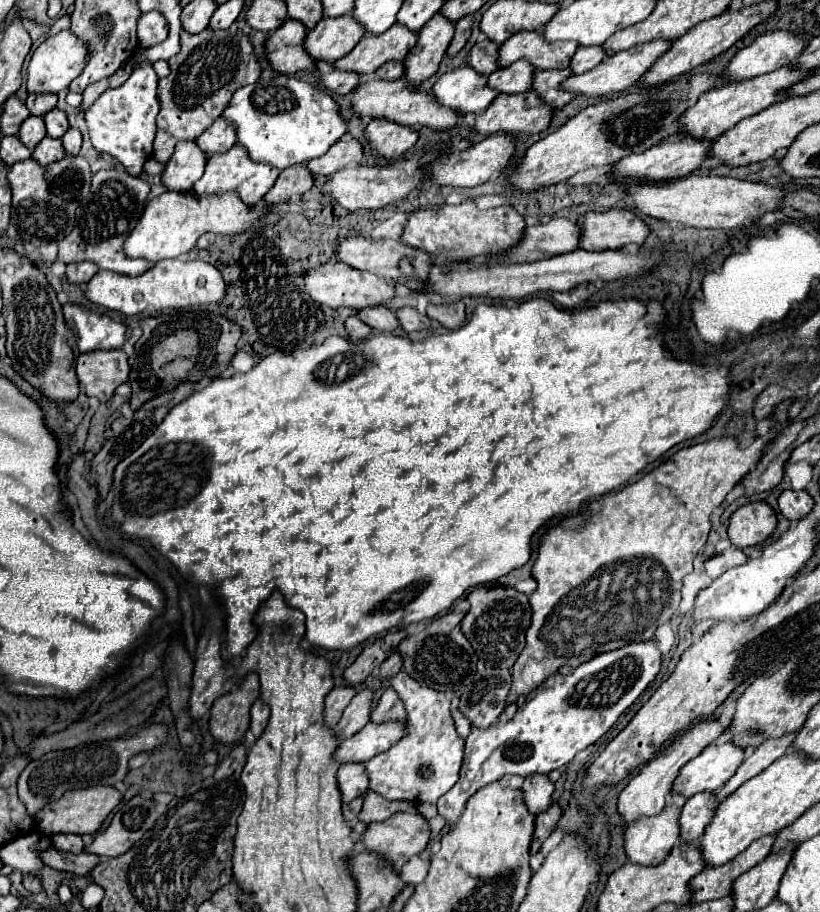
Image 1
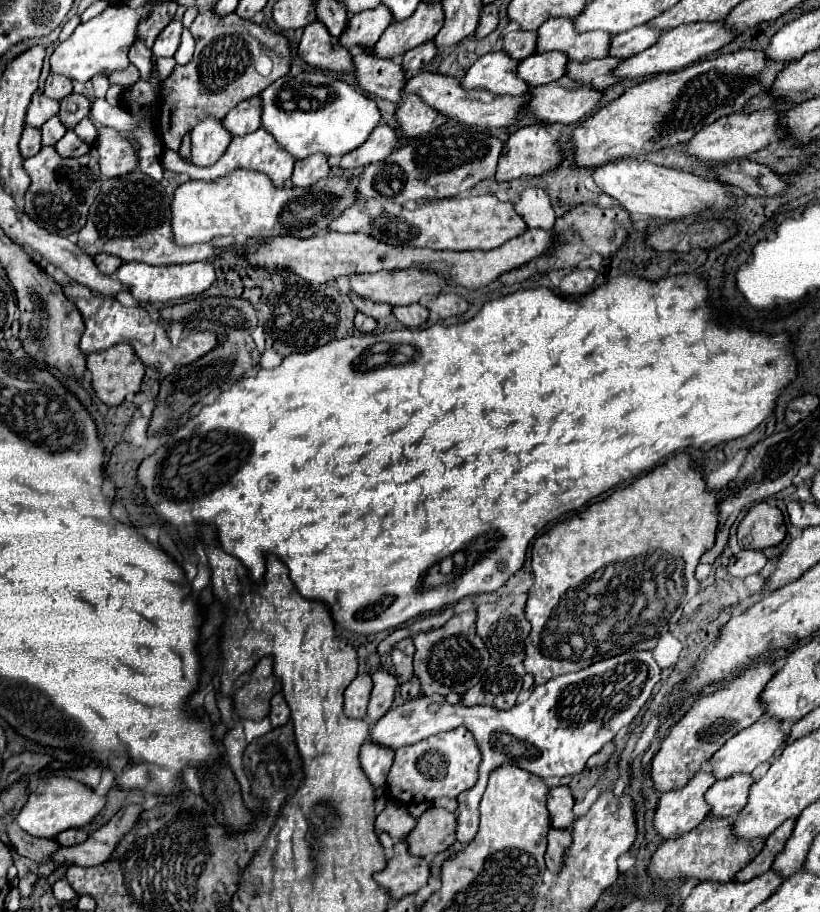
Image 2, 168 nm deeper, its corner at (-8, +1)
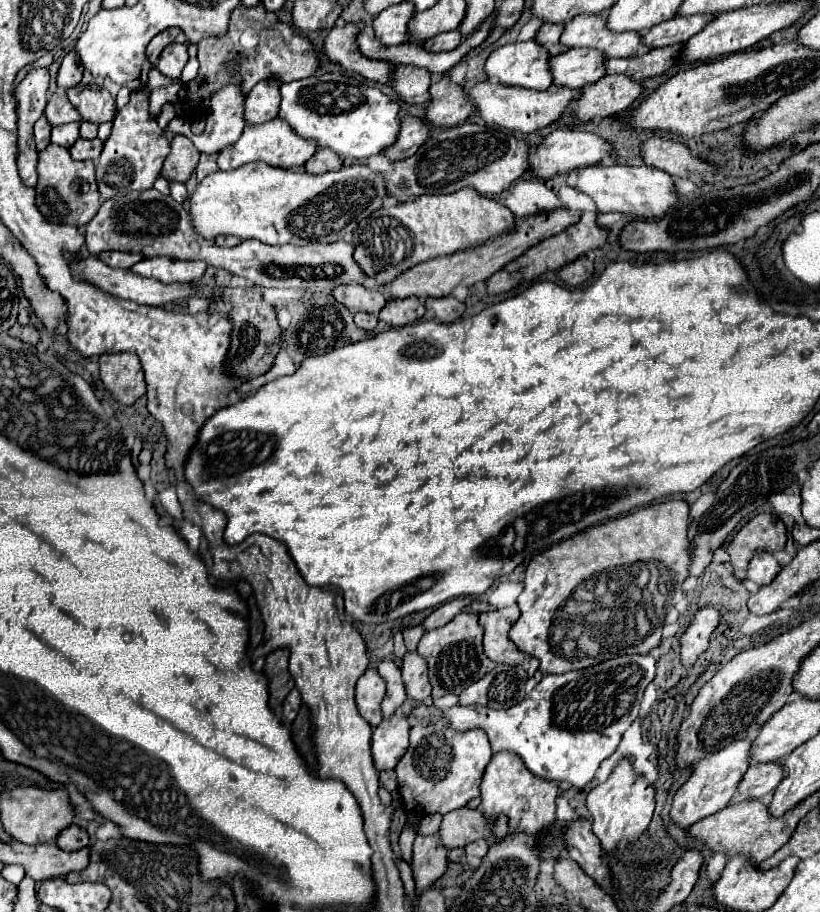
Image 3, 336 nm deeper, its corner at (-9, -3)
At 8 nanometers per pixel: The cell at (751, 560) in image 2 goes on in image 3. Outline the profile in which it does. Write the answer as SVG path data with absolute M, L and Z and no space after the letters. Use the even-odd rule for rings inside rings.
M761 552L751 558L747 578L751 582L755 582L757 586L763 586L763 584L773 582L775 576L779 574L779 570L781 570L781 564L769 552Z

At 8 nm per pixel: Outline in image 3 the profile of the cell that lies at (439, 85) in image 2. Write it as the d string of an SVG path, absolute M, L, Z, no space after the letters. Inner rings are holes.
M479 82L465 90L471 102L477 106L479 116L491 124L513 132L535 132L561 118L561 114L577 100L579 90L565 86L549 86L547 90L523 90L521 86L503 86L499 82Z

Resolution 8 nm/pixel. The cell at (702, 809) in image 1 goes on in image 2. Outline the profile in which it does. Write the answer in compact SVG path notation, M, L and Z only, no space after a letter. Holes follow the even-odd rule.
M734 774L732 778L718 780L710 790L704 794L710 816L720 818L734 818L748 800L748 788L754 784L754 780L748 774Z

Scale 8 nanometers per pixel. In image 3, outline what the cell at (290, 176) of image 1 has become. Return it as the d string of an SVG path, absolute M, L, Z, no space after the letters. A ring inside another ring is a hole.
M317 150L305 164L305 170L309 174L323 174L339 168L343 168L343 160L333 150Z

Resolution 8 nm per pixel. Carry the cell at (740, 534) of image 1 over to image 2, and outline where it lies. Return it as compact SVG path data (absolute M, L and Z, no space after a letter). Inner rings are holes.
M768 502L754 504L748 514L738 524L738 546L764 550L778 546L786 536L786 524L780 508L770 506ZM746 544L746 546L744 546ZM766 544L766 546L758 546Z

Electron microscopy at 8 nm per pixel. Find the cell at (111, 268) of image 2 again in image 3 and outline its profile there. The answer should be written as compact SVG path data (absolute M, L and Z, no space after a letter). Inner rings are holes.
M103 252L99 258L109 264L109 266L119 266L119 268L131 268L139 260L143 260L143 254L129 254L129 252Z

